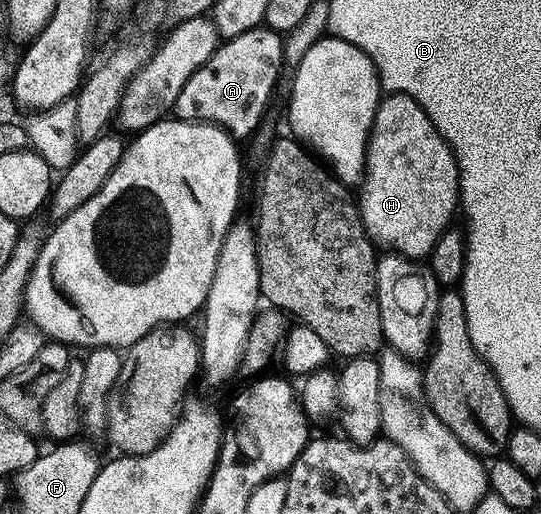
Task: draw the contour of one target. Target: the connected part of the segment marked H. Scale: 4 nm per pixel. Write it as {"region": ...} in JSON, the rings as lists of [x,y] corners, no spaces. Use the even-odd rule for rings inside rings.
{"region":[[[386,94],[377,105],[373,127],[369,130],[369,144],[365,149],[365,174],[359,184],[361,196],[356,196],[357,210],[369,242],[389,253],[404,255],[406,259],[424,260],[431,253],[435,241],[450,230],[453,214],[459,211],[457,162],[447,141],[411,97]]]}

